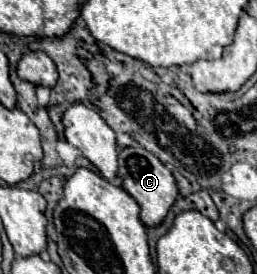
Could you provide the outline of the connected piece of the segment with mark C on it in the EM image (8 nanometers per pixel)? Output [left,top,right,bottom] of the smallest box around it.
[118,147,178,227]

